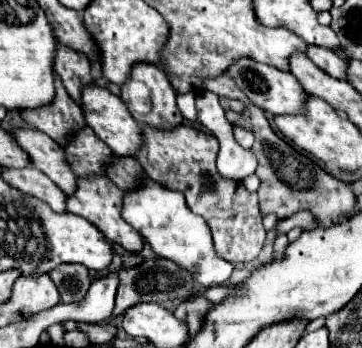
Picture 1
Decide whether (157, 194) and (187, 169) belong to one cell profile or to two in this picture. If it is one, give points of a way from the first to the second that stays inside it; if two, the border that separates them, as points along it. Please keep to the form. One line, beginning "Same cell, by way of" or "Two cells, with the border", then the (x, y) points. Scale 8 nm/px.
Two cells, with the border (144, 174), (151, 177), (154, 181), (158, 181), (164, 187), (181, 191), (184, 194), (190, 211), (203, 217), (204, 221), (210, 226), (215, 250)

